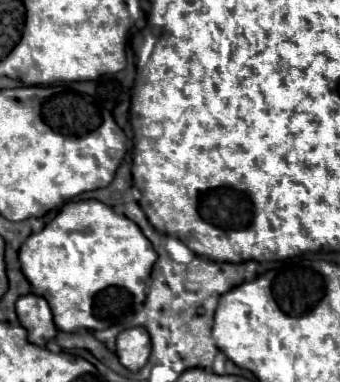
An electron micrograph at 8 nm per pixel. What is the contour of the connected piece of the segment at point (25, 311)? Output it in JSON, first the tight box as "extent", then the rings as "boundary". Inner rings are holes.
{"extent":[17,294,57,346],"boundary":[[[27,294],[17,300],[17,316],[21,326],[29,334],[29,342],[37,346],[45,346],[51,338],[57,336],[57,326],[53,322],[53,314],[45,298]]]}

